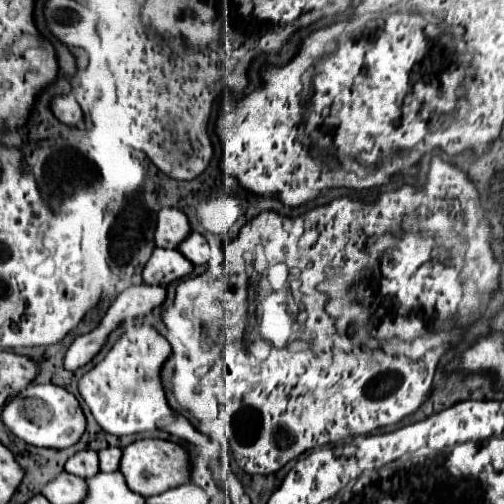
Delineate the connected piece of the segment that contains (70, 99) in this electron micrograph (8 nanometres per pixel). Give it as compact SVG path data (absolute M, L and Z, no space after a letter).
M72 94L54 96L50 108L52 108L54 116L68 126L76 126L82 122L82 110L80 110L80 106Z

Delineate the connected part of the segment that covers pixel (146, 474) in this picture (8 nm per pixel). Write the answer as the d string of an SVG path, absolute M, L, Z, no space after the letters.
M138 440L124 448L122 460L120 460L120 472L126 478L126 484L132 492L140 496L152 496L160 494L168 488L174 488L176 484L184 484L190 480L190 466L188 456L184 448L180 448L174 442L168 440Z

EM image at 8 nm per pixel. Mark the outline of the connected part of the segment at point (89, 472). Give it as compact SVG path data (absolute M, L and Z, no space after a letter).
M82 450L76 452L64 466L66 472L74 474L74 476L94 476L98 472L98 454L94 450Z

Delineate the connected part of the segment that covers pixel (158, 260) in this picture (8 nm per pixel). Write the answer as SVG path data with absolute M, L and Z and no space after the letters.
M154 248L150 260L144 266L142 278L146 284L158 284L158 286L168 286L174 280L184 278L190 274L194 264L184 258L178 250L170 248Z

